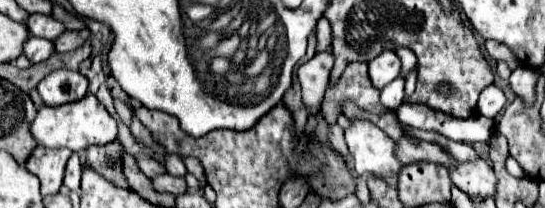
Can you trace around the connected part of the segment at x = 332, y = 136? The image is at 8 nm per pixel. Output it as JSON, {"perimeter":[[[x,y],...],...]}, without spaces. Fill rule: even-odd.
{"perimeter":[[[337,123],[329,125],[329,143],[337,153],[343,153],[347,165],[353,167],[353,159],[349,157],[349,151],[347,151],[347,145],[345,145],[345,139],[343,139],[343,129]]]}

